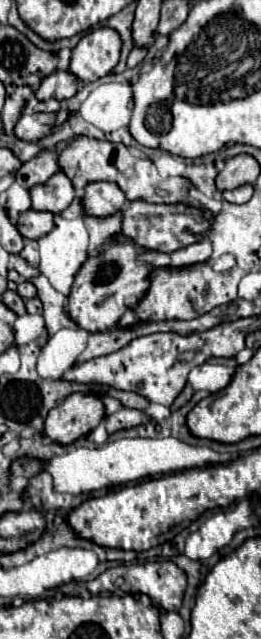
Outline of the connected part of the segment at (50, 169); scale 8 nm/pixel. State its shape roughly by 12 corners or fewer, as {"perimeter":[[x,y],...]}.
{"perimeter":[[41,151],[17,171],[29,191],[47,183],[59,165],[55,151]]}

